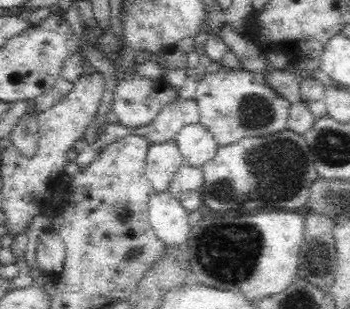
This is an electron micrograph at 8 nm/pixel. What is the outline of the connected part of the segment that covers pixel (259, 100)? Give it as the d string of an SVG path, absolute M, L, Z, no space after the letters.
M253 69L206 73L197 83L193 100L198 107L198 122L212 135L217 145L237 141L243 136L266 136L269 132L287 129L292 105L287 96L275 91L261 73Z

